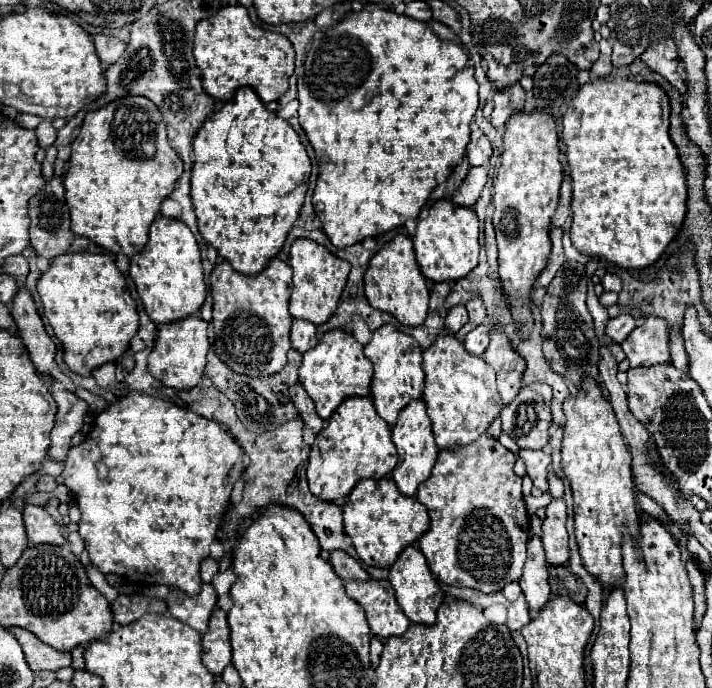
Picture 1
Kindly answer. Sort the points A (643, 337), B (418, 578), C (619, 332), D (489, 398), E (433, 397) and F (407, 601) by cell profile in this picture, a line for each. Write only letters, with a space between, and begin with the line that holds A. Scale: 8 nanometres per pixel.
A
B F
C
D E

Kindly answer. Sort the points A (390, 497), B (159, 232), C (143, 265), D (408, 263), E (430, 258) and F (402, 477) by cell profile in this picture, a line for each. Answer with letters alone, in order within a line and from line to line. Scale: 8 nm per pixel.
A
B C
D
E
F

